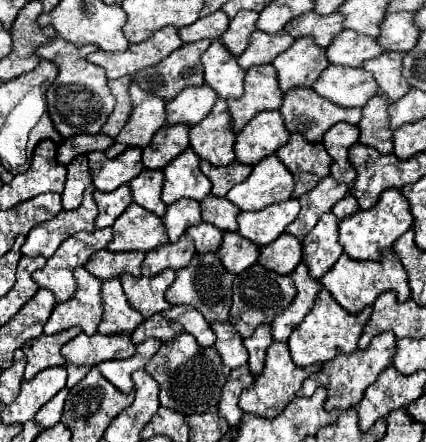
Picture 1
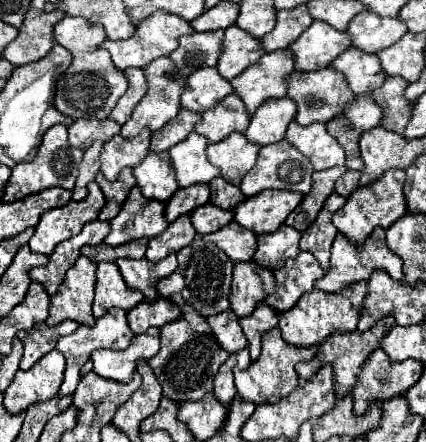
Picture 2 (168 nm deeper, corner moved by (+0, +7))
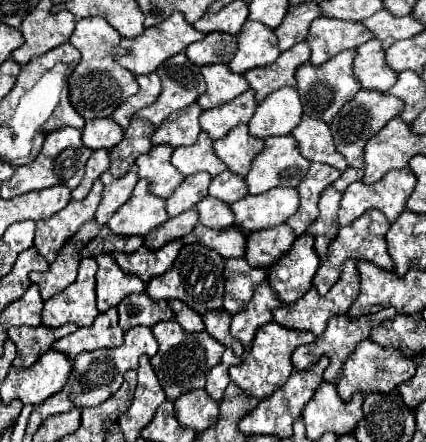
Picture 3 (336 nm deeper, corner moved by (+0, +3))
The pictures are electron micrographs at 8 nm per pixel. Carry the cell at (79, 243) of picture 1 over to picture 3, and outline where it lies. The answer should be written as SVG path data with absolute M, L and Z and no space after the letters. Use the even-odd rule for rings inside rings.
M94 219L86 221L66 243L64 247L58 251L56 261L50 265L50 269L46 273L30 273L30 281L36 283L40 287L42 299L50 299L56 293L64 291L70 283L74 283L76 275L78 275L78 263L80 263L80 249L84 245L88 245L98 231L102 229L100 223L96 223Z

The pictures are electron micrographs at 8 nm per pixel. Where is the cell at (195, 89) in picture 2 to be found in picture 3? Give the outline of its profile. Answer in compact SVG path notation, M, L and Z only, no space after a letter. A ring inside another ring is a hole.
M226 63L204 65L202 75L208 83L206 93L202 93L198 97L198 103L202 109L212 109L226 101L232 101L234 97L238 97L240 93L244 93L250 87L248 81L244 81L244 75L232 73Z

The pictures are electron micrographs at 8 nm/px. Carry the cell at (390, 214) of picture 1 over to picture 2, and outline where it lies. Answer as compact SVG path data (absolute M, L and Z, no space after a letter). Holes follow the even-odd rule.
M392 169L392 171L386 171L378 181L374 181L372 185L366 185L366 187L358 187L348 199L346 199L346 205L334 213L332 217L332 223L336 225L336 229L354 245L364 245L366 237L376 229L376 227L382 227L382 229L388 229L392 227L400 217L404 217L408 213L406 209L406 199L404 199L404 193L402 193L402 185L404 185L404 171L402 169Z

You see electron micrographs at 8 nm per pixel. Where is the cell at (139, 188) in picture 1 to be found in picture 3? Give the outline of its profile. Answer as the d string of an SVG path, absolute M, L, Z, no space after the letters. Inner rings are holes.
M156 145L136 161L140 177L150 181L150 193L156 193L164 199L168 199L174 189L184 181L184 175L180 175L170 163L170 155L170 145Z

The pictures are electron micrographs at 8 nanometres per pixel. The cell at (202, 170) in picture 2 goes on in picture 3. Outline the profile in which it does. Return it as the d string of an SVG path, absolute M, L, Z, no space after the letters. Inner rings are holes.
M204 131L198 135L198 141L194 145L174 149L172 165L182 175L192 175L192 173L198 173L198 171L218 175L226 169L226 165L216 157L216 153L212 149L212 139Z

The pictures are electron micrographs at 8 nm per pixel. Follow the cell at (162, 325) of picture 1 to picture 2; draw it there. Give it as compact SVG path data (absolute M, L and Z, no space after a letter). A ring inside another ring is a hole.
M158 297L158 301L154 301L154 303L142 301L138 307L128 311L128 323L130 323L130 329L134 335L140 335L150 327L160 329L172 321L178 321L180 317L182 317L180 307L170 303L164 297Z

